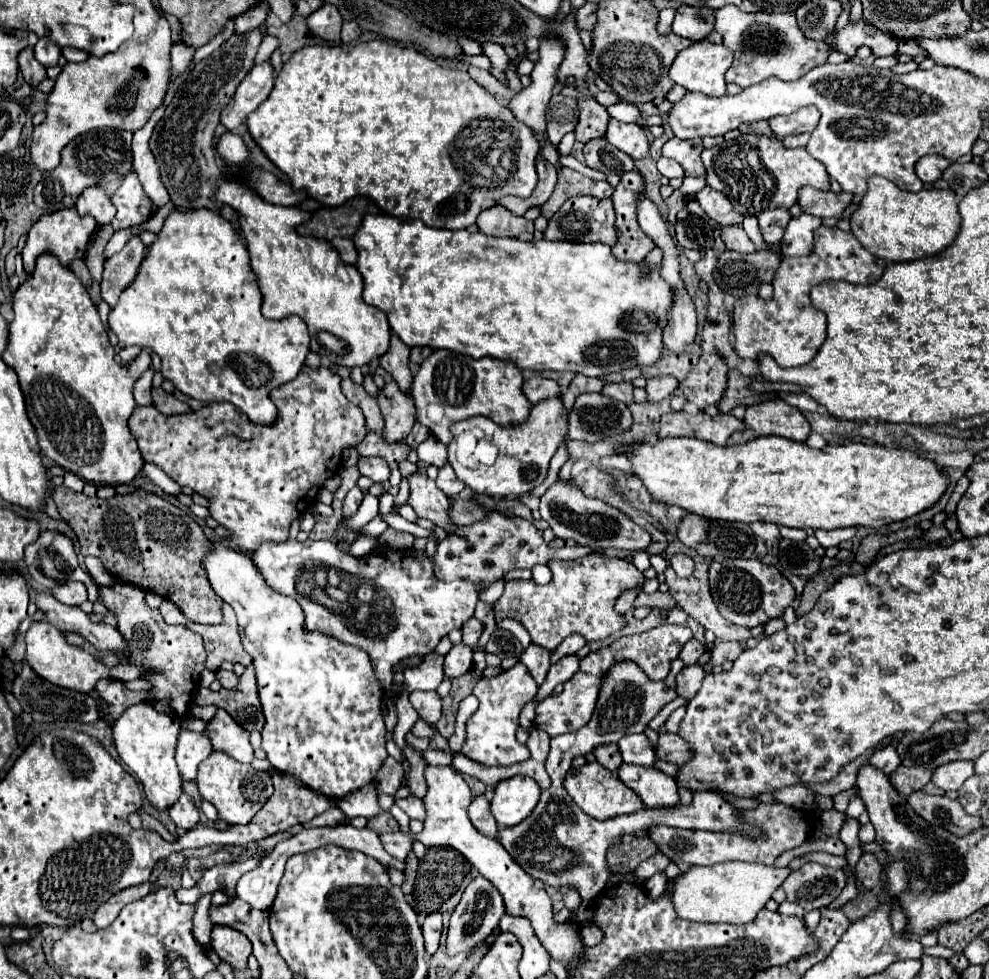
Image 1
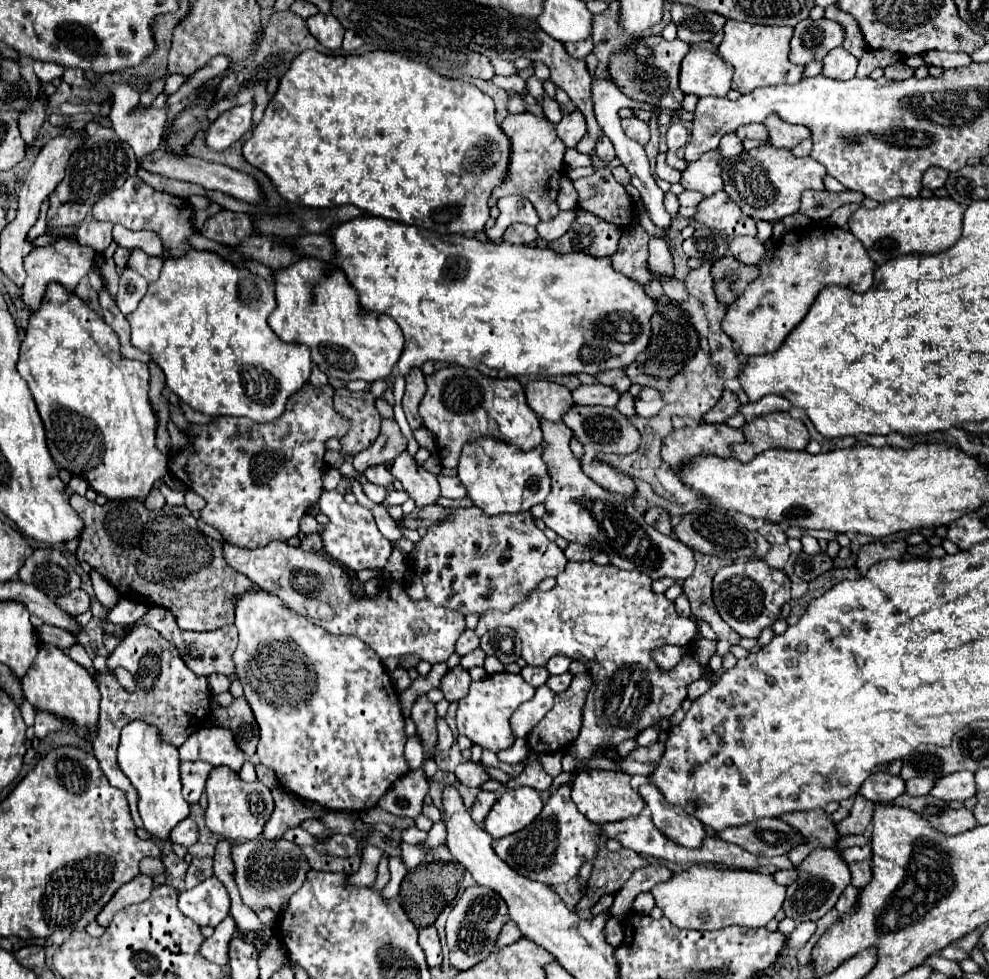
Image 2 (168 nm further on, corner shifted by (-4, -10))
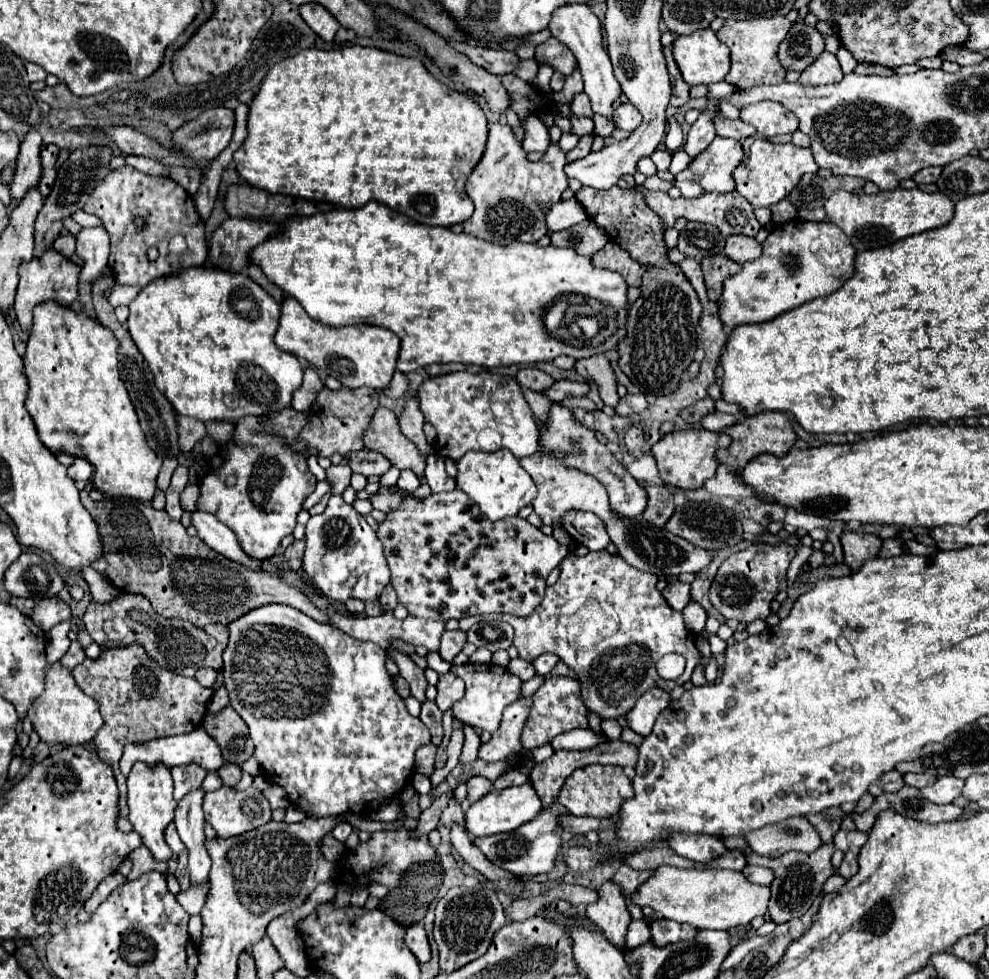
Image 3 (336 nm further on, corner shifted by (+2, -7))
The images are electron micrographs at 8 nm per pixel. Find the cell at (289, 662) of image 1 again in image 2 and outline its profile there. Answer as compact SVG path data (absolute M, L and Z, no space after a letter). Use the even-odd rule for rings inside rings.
M260 588L244 594L236 602L236 628L240 632L240 642L234 652L234 666L236 666L236 678L244 686L244 698L250 704L256 724L260 728L260 742L258 742L258 756L260 762L274 770L280 786L284 786L288 792L296 794L298 798L306 802L318 802L326 810L338 810L338 812L362 812L368 808L374 808L378 800L392 788L392 784L408 772L408 762L404 758L404 744L406 744L406 730L404 730L404 716L400 710L398 694L390 682L388 670L384 670L380 656L368 648L360 638L356 636L332 636L322 626L312 624L308 618L296 614L294 610L286 608L284 602L276 596L270 596L268 592L262 592Z

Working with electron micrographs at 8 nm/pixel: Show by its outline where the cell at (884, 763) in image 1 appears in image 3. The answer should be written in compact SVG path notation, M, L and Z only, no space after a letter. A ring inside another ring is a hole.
M888 771L886 775L882 775L882 779L876 779L872 785L870 785L870 793L874 797L882 795L882 793L890 793L890 791L900 791L904 787L904 781L902 781L902 775L898 771Z

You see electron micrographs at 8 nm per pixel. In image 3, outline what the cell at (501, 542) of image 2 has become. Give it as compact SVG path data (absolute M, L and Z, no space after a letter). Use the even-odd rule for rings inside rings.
M460 489L434 493L422 501L416 501L414 497L404 499L398 511L390 511L388 519L378 523L378 539L384 545L388 567L392 571L390 581L398 593L398 601L414 617L444 621L484 613L530 615L544 597L548 573L570 553L566 545L560 545L554 537L544 535L538 527L518 515L514 519L490 523L490 519L478 511L478 505Z

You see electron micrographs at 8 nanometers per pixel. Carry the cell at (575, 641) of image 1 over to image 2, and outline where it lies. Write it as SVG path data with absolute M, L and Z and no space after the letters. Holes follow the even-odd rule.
M554 656L554 658L550 658L550 660L548 660L546 668L548 668L548 672L550 672L550 674L564 674L564 672L568 670L570 662L572 662L572 660L568 660L566 656Z

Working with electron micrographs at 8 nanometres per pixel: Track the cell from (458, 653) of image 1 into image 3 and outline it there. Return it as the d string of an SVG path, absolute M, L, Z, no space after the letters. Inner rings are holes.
M446 673L446 675L440 675L440 681L438 681L438 697L436 697L436 705L446 711L450 709L458 699L462 699L464 695L464 683L462 679L458 679L458 675L454 673Z

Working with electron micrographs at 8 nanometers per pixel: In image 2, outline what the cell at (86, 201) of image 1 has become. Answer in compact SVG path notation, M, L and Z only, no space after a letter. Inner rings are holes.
M88 222L80 224L76 230L78 242L82 246L90 246L94 252L104 252L112 244L112 226L110 222Z

